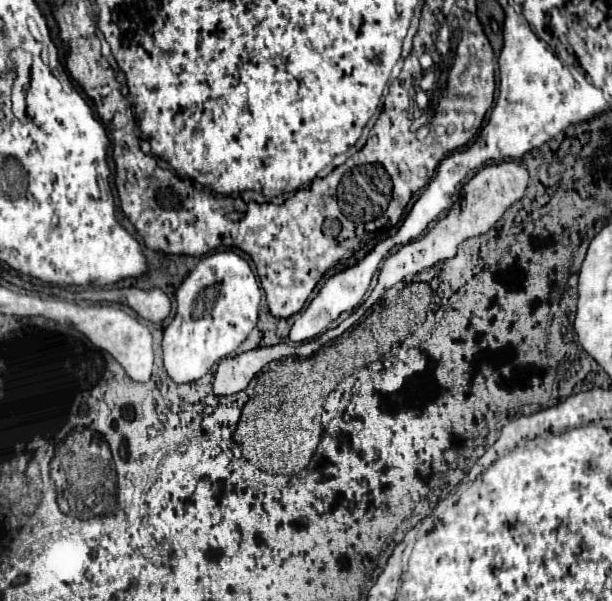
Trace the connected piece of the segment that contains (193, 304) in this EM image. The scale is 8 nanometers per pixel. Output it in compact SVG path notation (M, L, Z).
M214 252L198 262L176 290L176 316L164 330L164 366L174 382L200 380L214 362L232 354L258 324L260 286L250 264L236 252Z

